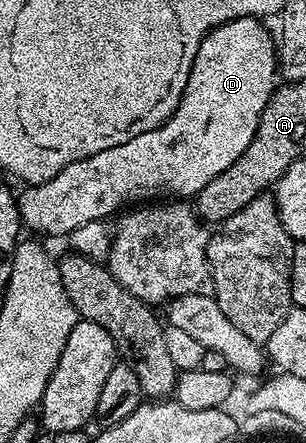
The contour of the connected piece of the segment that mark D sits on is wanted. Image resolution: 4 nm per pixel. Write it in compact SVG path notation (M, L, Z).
M239 17L210 30L193 59L187 89L171 118L161 127L145 131L145 135L137 135L137 139L129 139L129 143L121 143L117 147L97 151L97 155L89 155L77 163L69 163L69 167L53 175L51 181L24 188L24 193L20 192L17 197L20 222L35 233L66 238L77 231L77 227L110 218L110 213L118 214L132 203L171 199L176 195L183 199L194 198L205 187L205 183L229 171L229 167L233 167L233 163L245 155L245 147L253 143L261 111L265 111L277 88L277 41L274 36L271 38L267 34L263 25L266 24L260 18Z

